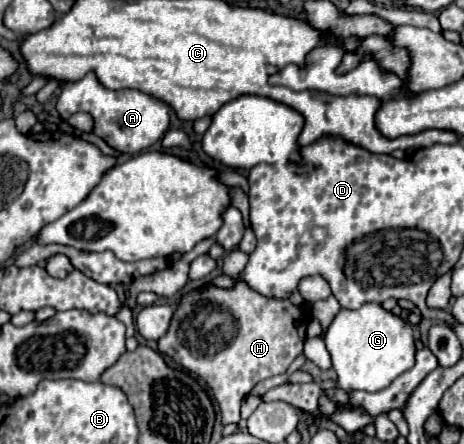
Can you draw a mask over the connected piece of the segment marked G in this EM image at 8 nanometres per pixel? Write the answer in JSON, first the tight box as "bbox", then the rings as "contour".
{"bbox":[326,303,416,391],"contour":[[[364,303],[360,309],[342,309],[326,331],[326,349],[344,391],[382,391],[414,363],[416,347],[408,321],[384,311],[380,303]]]}

